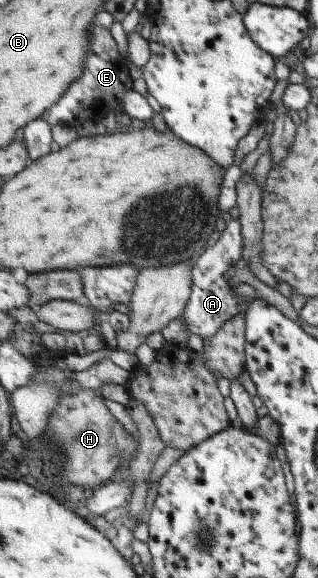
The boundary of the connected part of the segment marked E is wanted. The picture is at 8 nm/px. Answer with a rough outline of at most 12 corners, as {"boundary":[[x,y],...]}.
{"boundary":[[90,28],[84,74],[43,115],[53,127],[125,112],[129,58]]}

